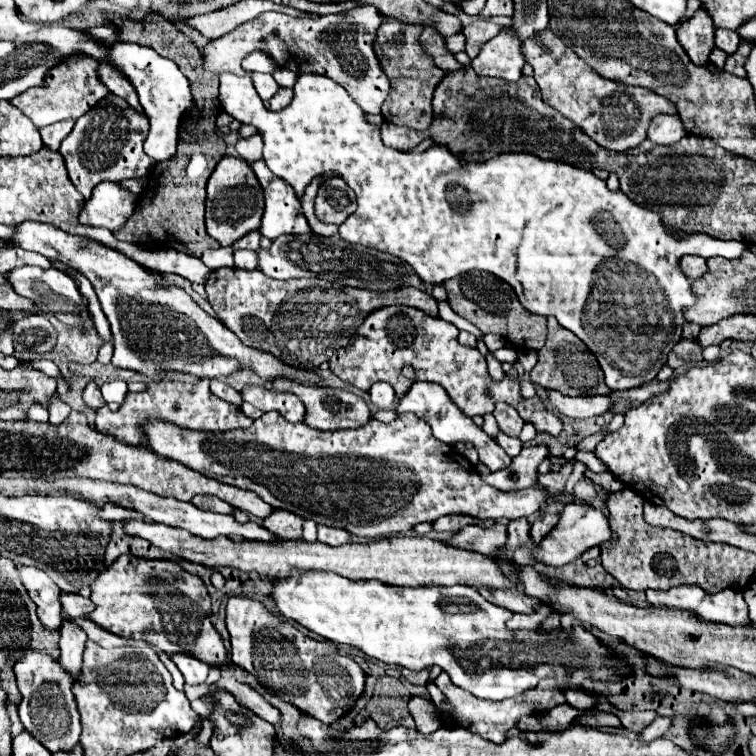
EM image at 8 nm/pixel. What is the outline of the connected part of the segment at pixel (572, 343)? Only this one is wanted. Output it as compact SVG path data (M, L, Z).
M554 316L548 318L548 338L538 350L538 362L530 370L530 380L542 388L552 388L566 396L596 396L610 392L610 388L604 384L604 374L594 354L578 336L562 328Z

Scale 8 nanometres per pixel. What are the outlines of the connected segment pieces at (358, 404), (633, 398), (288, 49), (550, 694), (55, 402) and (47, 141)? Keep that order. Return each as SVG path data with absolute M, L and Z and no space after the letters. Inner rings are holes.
M274 380L272 382L272 388L278 390L278 392L292 392L296 394L304 406L306 406L306 420L304 424L308 424L310 428L316 428L316 430L346 430L346 428L360 428L364 424L370 422L372 414L370 414L370 408L368 404L348 392L348 390L340 390L340 388L328 388L328 386L322 386L322 388L314 388L314 386L302 386L302 384L296 384L296 382L290 382L290 380Z
M656 379L651 383L644 385L639 388L630 389L628 391L619 391L619 392L612 392L610 394L610 398L612 398L612 402L616 404L618 400L627 400L633 405L635 402L636 404L641 404L649 400L652 396L660 394L668 390L670 385L670 380L666 381L659 381Z
M360 4L340 14L312 18L292 18L278 12L266 12L226 36L212 40L204 50L204 64L210 72L232 72L242 76L240 62L254 50L268 52L280 68L290 68L300 74L322 74L336 80L356 100L356 104L368 114L380 114L382 102L390 94L390 80L382 72L374 54L372 42L382 16L372 4Z
M442 672L436 678L436 684L442 690L442 694L446 694L446 700L454 706L454 714L450 716L450 722L456 722L456 716L462 716L462 718L466 718L470 722L470 726L468 726L470 732L482 734L484 738L492 738L494 742L504 742L506 740L506 732L510 728L514 728L522 716L542 714L542 712L550 710L552 708L552 698L554 698L554 692L556 692L554 688L534 688L530 694L526 694L520 700L508 698L508 700L502 700L502 702L494 702L494 700L478 700L474 694L458 688L456 684L450 682L446 672ZM542 692L544 692L544 700L542 700Z
M53 395L48 409L49 422L51 424L61 424L70 414L71 408L62 402L58 396Z
M68 120L68 122L62 122L62 124L52 124L52 126L46 126L46 128L40 128L44 146L50 148L52 152L58 152L60 142L68 136L68 132L72 130L72 126L74 126L74 122Z

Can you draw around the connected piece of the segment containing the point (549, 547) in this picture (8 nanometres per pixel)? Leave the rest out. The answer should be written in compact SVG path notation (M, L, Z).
M566 504L556 528L534 548L534 558L552 566L568 564L580 558L588 548L600 546L602 542L612 538L612 530L608 522L610 522L608 516L600 508L588 506L588 504Z

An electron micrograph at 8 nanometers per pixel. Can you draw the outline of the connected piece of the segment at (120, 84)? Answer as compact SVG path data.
M100 64L98 74L100 74L100 80L108 86L108 90L110 90L112 94L118 94L118 96L124 98L136 112L142 112L142 114L144 114L144 110L142 110L142 106L140 106L140 102L138 102L138 96L136 96L136 92L134 92L134 86L130 86L130 82L126 80L126 76L118 76L118 72L114 72L114 68L106 68L106 64Z

